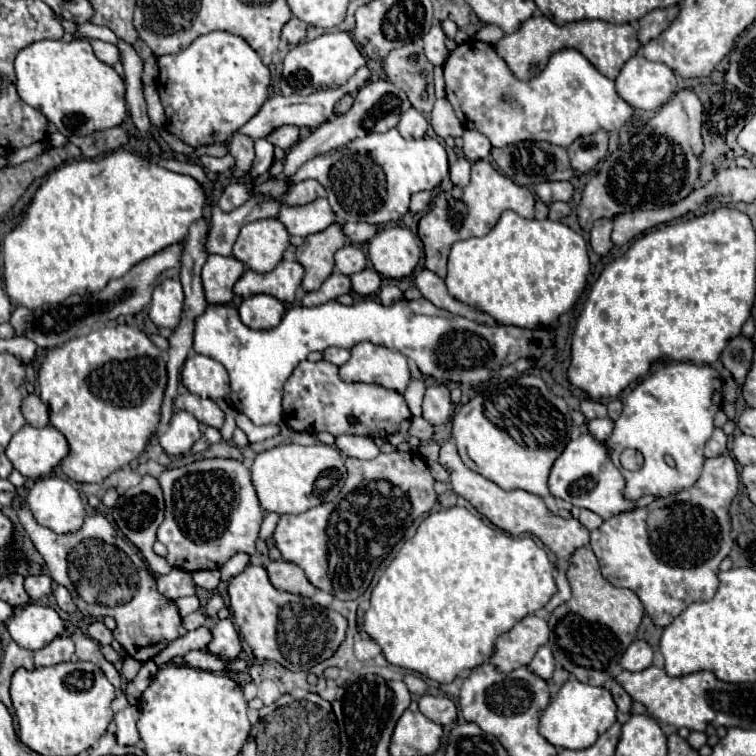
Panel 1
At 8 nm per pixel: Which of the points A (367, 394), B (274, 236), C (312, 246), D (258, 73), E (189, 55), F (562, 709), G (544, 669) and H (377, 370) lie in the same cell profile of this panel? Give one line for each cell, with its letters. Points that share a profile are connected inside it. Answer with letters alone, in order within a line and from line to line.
A
B
C
D E
F
G
H

